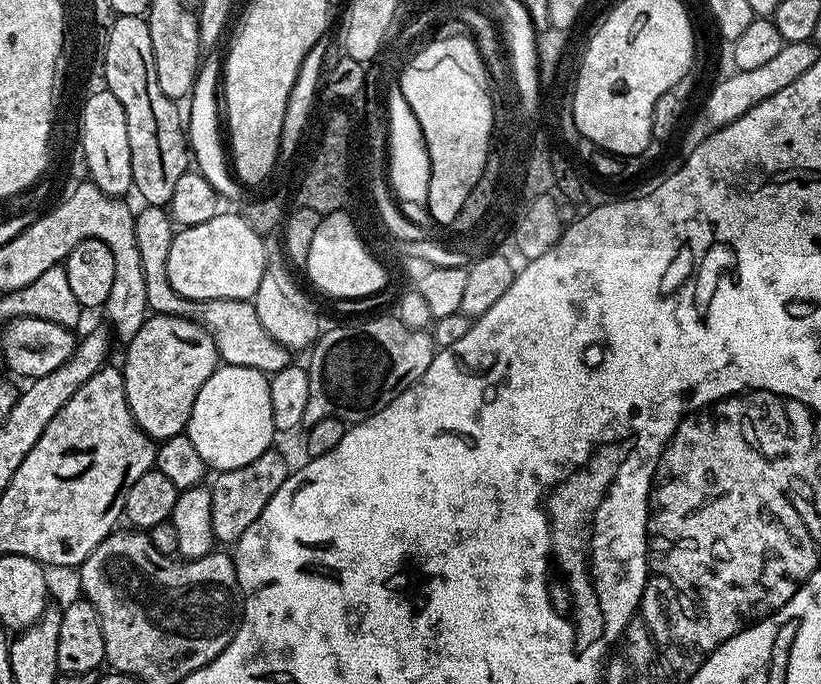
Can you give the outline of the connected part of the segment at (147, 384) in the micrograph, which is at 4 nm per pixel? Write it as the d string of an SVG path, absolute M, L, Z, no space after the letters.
M149 315L142 330L134 334L122 363L126 402L136 424L154 442L181 435L187 429L198 390L221 363L212 337L198 324L181 316Z

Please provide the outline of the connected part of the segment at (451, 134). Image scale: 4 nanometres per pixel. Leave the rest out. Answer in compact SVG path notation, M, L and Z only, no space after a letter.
M447 64L439 65L433 72L409 72L404 68L399 73L398 81L410 110L418 120L429 152L430 182L426 210L437 220L438 225L450 225L457 218L466 196L470 194L468 188L473 187L472 182L476 180L480 165L484 161L484 147L487 144L489 128L489 107L485 97L489 91L481 81L475 80L473 76L466 76Z

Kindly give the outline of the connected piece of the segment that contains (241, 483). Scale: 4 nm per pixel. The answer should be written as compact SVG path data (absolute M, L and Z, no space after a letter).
M269 450L258 454L254 462L246 462L246 466L238 466L238 470L216 472L212 484L210 480L210 522L214 522L214 538L221 545L235 546L242 538L242 534L246 534L246 529L258 519L258 514L266 510L266 502L270 502L270 498L278 494L278 486L286 482L290 465L287 458L276 451Z

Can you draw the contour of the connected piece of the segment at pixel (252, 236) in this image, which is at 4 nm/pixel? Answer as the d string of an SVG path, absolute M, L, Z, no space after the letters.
M221 211L210 222L180 228L172 237L166 270L170 286L191 300L251 300L262 282L265 237L257 234L243 215Z

